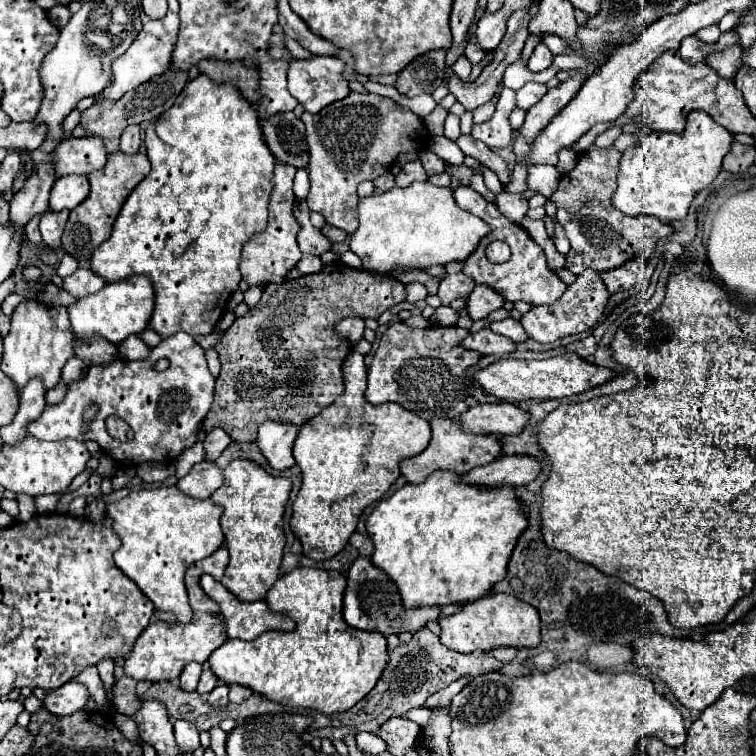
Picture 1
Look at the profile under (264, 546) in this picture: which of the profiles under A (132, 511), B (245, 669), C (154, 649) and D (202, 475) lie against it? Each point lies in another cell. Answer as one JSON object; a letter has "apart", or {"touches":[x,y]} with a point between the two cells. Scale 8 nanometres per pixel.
{"A":{"touches":[220,518]},"B":{"touches":[271,586]},"C":{"touches":[228,560]},"D":{"touches":[220,486]}}

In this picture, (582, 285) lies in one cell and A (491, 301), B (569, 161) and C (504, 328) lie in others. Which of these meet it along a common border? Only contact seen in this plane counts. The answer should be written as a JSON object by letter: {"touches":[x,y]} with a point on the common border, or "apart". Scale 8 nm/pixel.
{"A":"apart","B":"apart","C":{"touches":[523,329]}}

